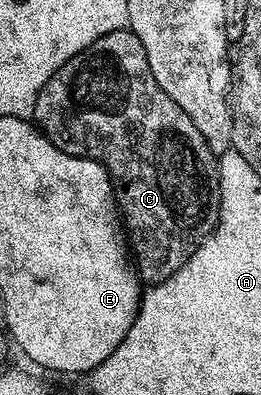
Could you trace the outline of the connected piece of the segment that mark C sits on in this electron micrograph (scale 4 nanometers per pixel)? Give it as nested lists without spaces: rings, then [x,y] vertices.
[[[130,28],[114,30],[105,36],[101,36],[101,40],[89,44],[89,48],[85,48],[80,54],[69,59],[63,67],[57,69],[57,72],[47,81],[45,88],[41,88],[41,92],[37,96],[33,118],[39,129],[43,131],[43,135],[61,152],[72,154],[78,158],[92,158],[94,162],[102,162],[111,178],[121,221],[129,235],[129,250],[133,255],[133,265],[144,283],[158,284],[165,281],[169,276],[173,276],[187,263],[189,256],[193,256],[193,252],[198,246],[215,231],[215,226],[219,222],[219,164],[217,155],[209,148],[209,144],[205,144],[205,140],[201,136],[201,132],[197,132],[193,120],[189,120],[189,116],[185,116],[185,112],[181,112],[181,108],[177,108],[177,104],[173,104],[173,100],[169,100],[169,96],[165,96],[161,84],[157,84],[157,80],[153,80],[149,60],[145,56],[145,48]]]

